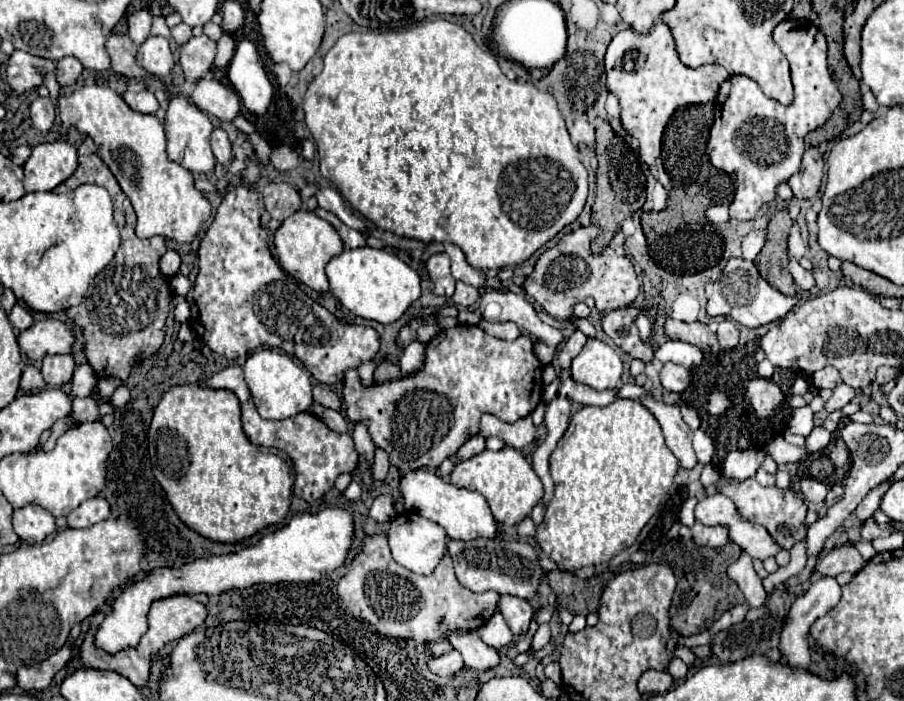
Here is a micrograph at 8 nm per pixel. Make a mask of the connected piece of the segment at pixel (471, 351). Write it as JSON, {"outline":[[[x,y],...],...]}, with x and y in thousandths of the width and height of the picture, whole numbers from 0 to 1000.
{"outline":[[[506,464],[501,469],[486,472],[472,489],[470,518],[455,535],[426,546],[402,549],[395,526],[382,529],[377,541],[382,592],[390,606],[402,603],[408,612],[415,638],[424,641],[430,649],[433,663],[444,669],[444,675],[457,669],[481,672],[490,660],[490,655],[503,649],[506,641],[530,615],[530,595],[534,589],[550,592],[561,603],[583,595],[598,572],[598,532],[601,521],[592,509],[590,486],[585,481],[576,478],[570,486],[556,486],[539,478],[528,464]]]}

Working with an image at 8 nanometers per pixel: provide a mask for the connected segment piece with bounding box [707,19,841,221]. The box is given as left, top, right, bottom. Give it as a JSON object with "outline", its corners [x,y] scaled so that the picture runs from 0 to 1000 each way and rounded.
{"outline":[[[868,27],[864,30],[855,44],[855,58],[862,61],[866,78],[871,81],[875,93],[875,116],[879,124],[879,141],[875,150],[864,150],[848,136],[844,136],[842,124],[826,113],[824,107],[809,107],[802,113],[802,118],[795,124],[795,136],[791,141],[791,175],[787,181],[787,195],[782,204],[782,218],[789,233],[789,238],[804,244],[809,255],[813,258],[813,284],[806,292],[806,307],[817,315],[831,315],[837,301],[857,284],[857,267],[866,258],[871,258],[877,247],[886,238],[886,224],[890,215],[890,193],[895,187],[906,184],[924,158],[924,153],[930,147],[930,133],[919,113],[917,96],[915,96],[915,61],[913,50],[906,39],[902,39],[895,30],[884,27]]]}

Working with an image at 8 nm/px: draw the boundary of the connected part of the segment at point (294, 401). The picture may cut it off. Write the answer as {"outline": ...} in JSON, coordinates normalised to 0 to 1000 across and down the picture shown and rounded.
{"outline":[[[291,498],[280,504],[269,521],[271,544],[275,549],[280,575],[291,598],[317,598],[340,586],[346,578],[344,569],[344,535],[340,526],[326,521],[322,509],[304,498]]]}

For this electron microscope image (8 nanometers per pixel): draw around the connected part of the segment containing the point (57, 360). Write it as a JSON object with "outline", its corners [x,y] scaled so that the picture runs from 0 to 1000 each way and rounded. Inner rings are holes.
{"outline":[[[52,506],[48,512],[48,541],[52,549],[61,549],[61,552],[70,552],[79,544],[83,529],[83,515],[79,506]]]}

